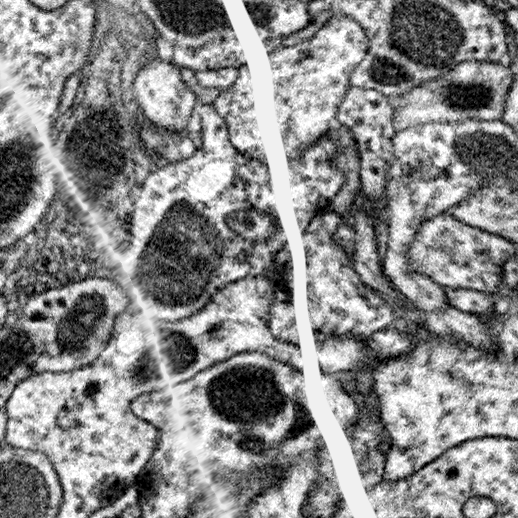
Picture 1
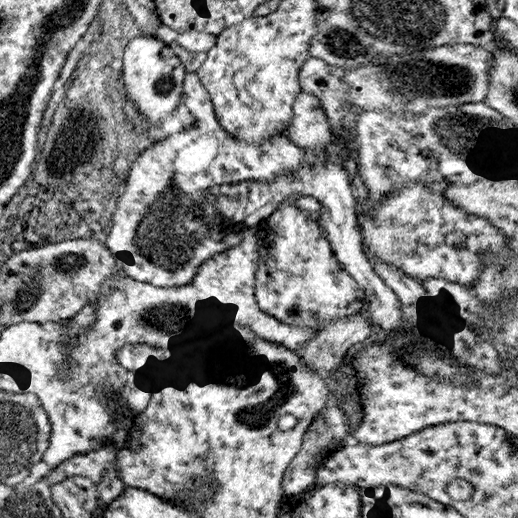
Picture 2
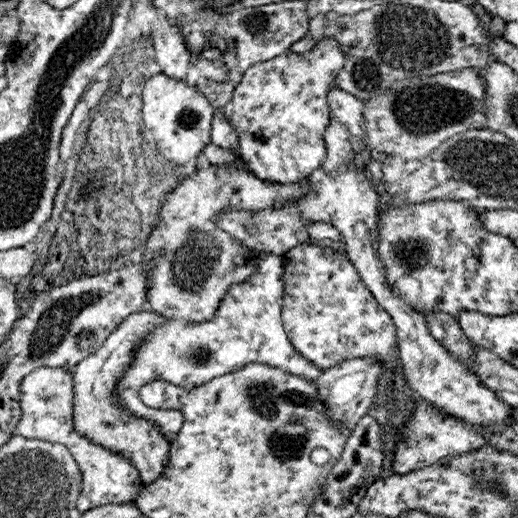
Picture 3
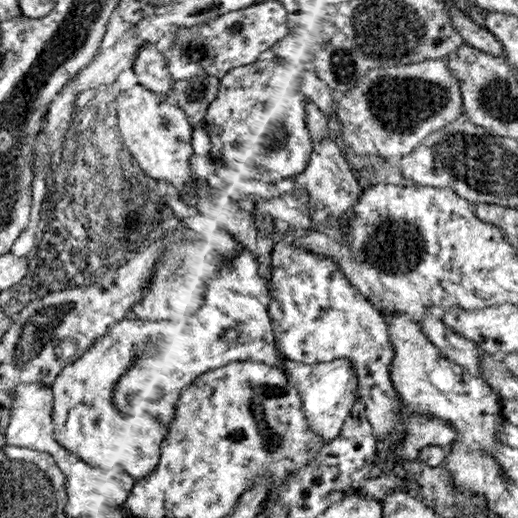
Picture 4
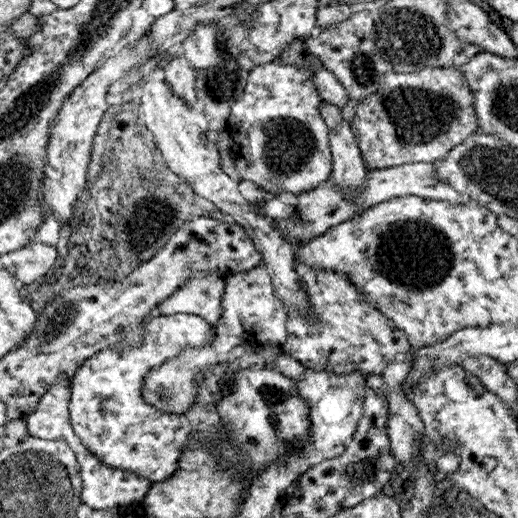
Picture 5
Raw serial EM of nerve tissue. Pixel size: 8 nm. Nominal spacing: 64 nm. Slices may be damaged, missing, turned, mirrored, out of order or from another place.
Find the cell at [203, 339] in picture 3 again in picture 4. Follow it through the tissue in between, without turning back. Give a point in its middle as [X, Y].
[234, 326]

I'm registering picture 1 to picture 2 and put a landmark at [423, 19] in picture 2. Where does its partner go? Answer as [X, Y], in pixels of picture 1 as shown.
[446, 37]

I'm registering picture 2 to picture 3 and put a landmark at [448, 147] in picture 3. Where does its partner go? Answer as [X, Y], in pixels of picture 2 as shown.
[437, 121]

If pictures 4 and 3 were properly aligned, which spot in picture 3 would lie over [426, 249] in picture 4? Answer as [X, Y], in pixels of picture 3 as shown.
[443, 258]

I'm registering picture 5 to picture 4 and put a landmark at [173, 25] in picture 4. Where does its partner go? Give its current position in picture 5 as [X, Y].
[198, 19]

